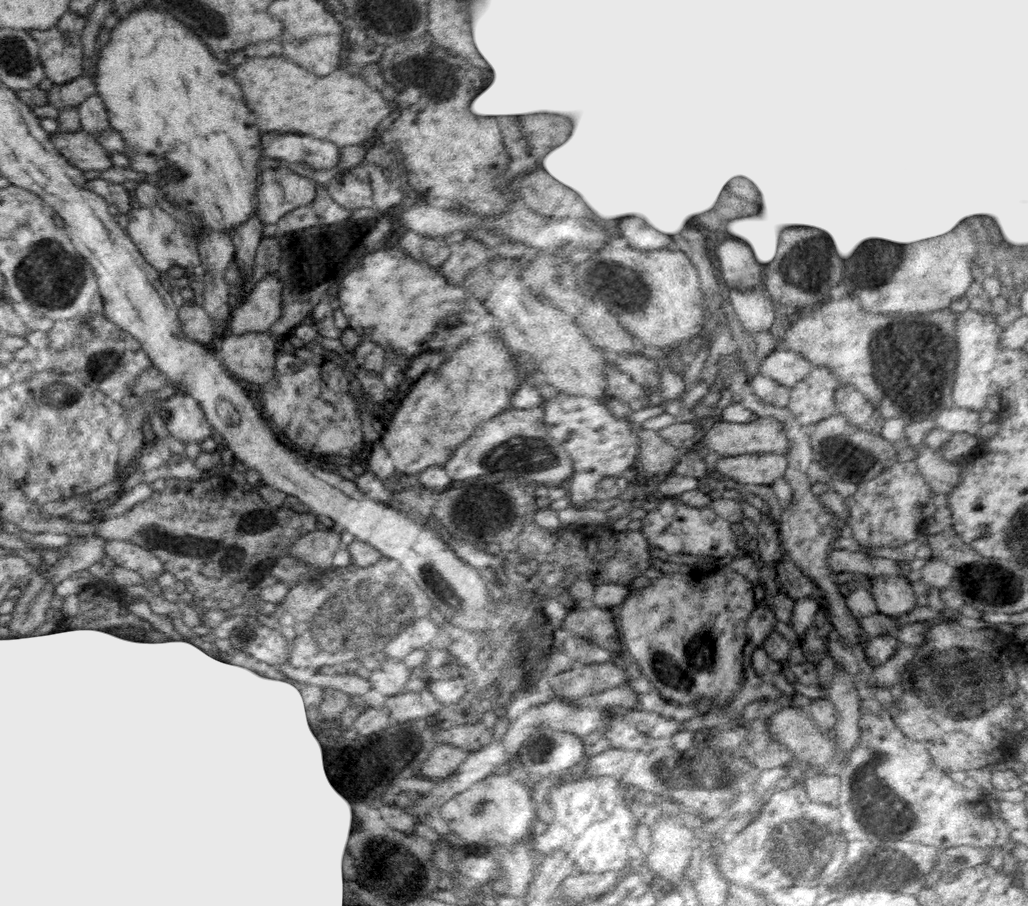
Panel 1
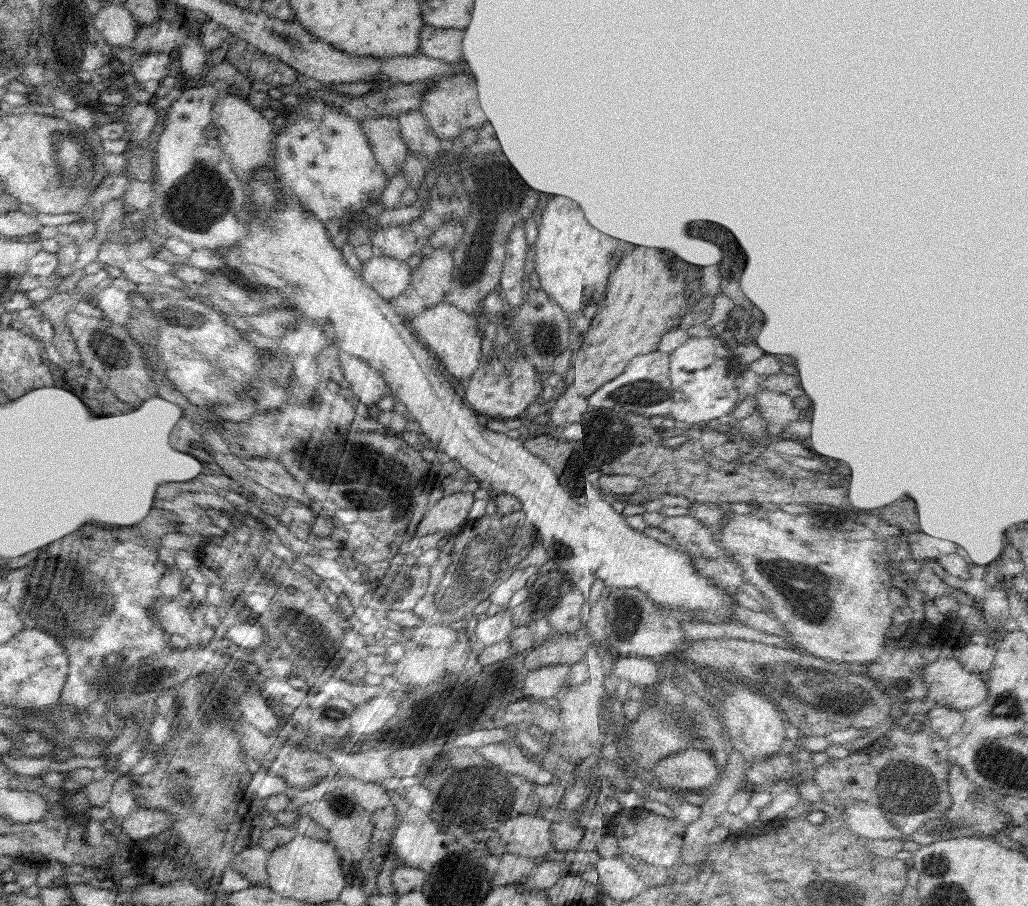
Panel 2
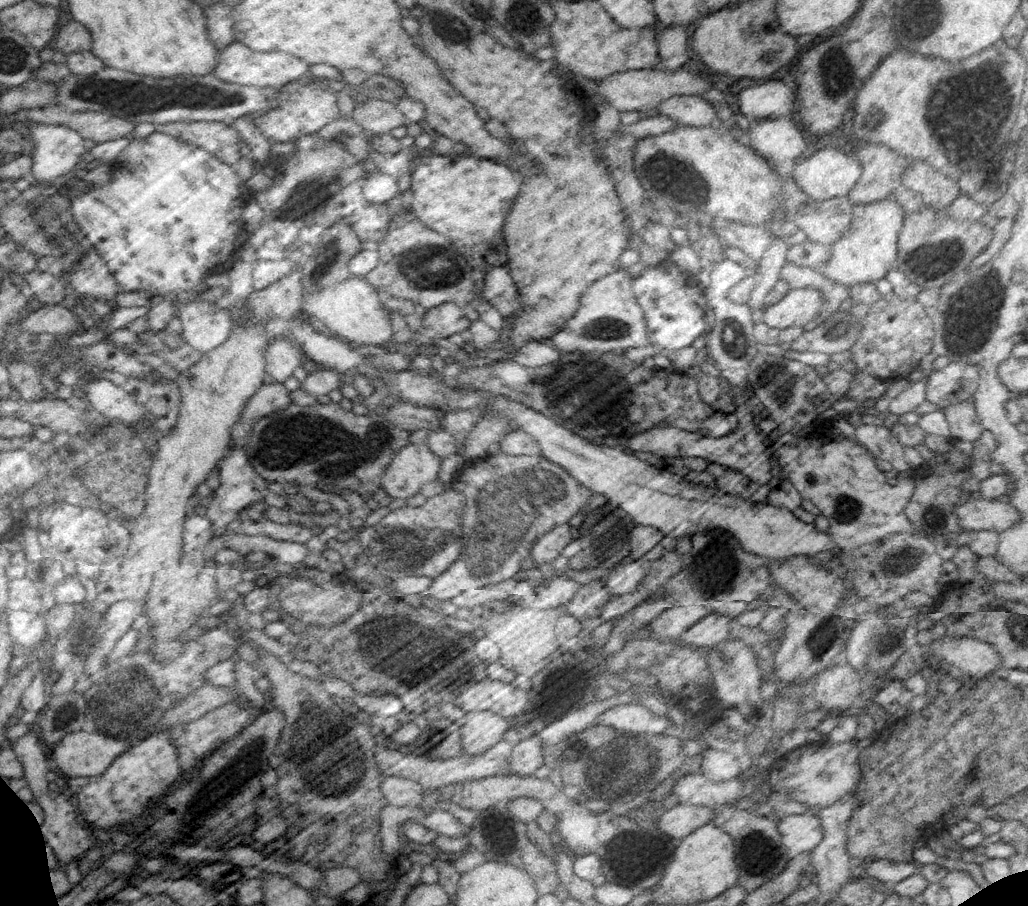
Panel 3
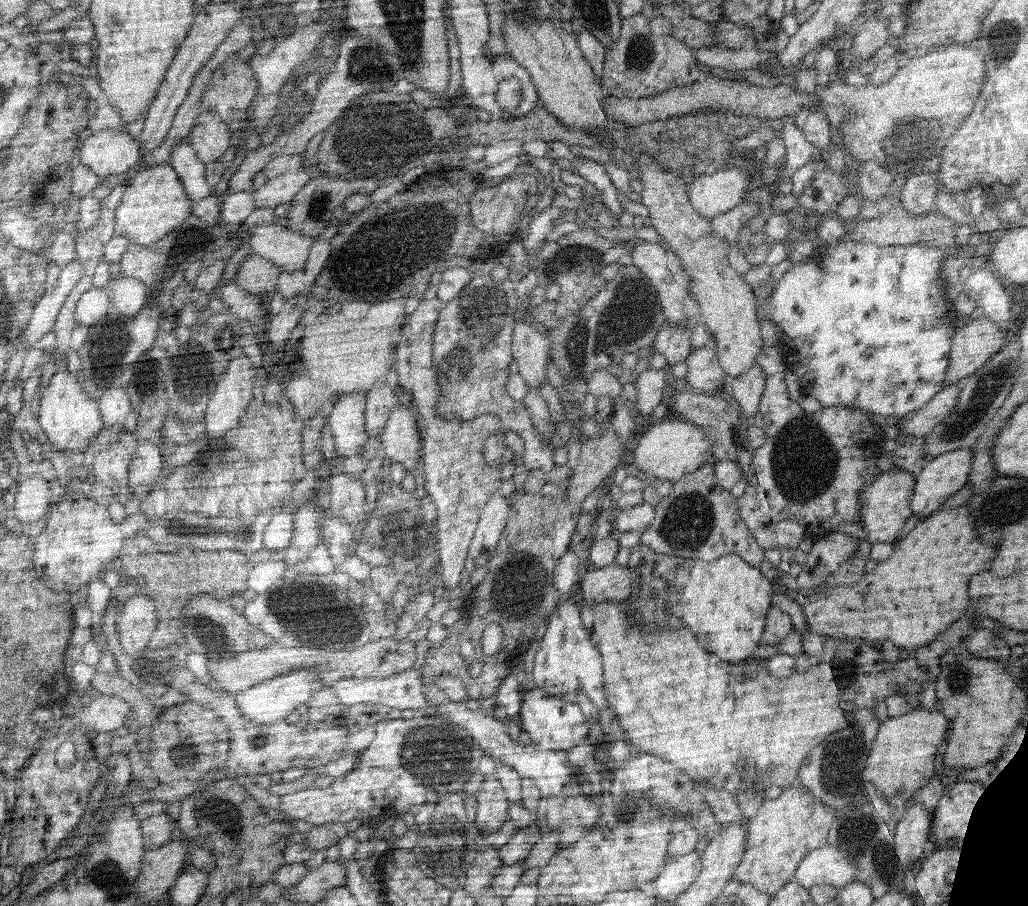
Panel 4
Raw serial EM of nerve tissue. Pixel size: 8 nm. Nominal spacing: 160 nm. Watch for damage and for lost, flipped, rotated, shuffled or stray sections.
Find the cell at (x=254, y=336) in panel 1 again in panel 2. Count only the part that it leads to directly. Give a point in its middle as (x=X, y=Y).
(x=458, y=341)

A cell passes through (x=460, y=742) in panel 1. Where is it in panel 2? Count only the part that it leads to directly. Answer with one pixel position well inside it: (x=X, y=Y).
(x=557, y=650)

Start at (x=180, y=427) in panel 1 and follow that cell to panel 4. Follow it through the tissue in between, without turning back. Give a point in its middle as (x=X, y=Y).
(x=705, y=374)

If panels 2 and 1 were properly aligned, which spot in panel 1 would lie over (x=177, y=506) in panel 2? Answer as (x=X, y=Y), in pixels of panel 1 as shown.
(x=41, y=601)

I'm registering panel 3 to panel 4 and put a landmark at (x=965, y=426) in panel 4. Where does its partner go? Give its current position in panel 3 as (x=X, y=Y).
(x=174, y=82)

